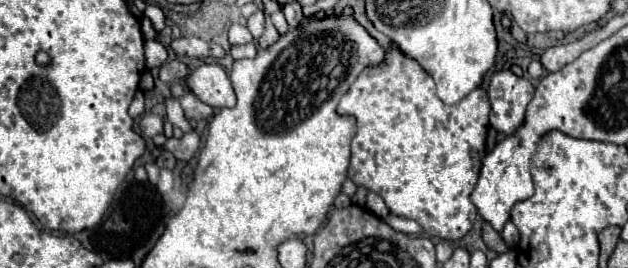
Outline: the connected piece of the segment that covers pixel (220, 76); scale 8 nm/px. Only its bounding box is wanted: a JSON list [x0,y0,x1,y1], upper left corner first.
[185,63,235,109]

